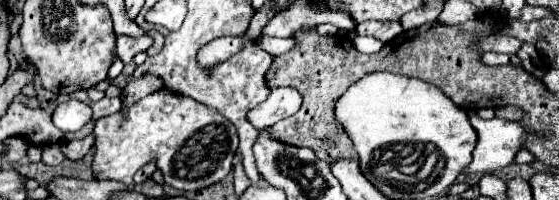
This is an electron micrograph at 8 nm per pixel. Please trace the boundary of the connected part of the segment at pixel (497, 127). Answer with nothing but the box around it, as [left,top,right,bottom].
[463,111,523,173]

